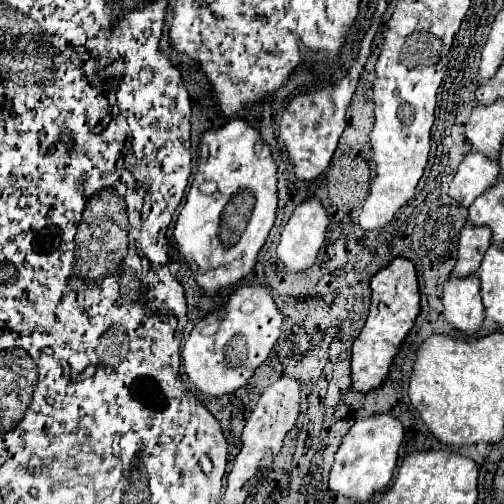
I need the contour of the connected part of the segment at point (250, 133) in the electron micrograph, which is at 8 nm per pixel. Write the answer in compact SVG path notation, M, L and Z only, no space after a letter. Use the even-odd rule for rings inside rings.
M232 119L216 131L206 131L202 143L208 147L208 157L198 161L194 181L206 179L199 185L203 195L192 183L174 227L174 239L180 255L196 265L196 283L204 295L216 297L254 269L258 251L266 243L278 203L276 165L260 133L242 119Z

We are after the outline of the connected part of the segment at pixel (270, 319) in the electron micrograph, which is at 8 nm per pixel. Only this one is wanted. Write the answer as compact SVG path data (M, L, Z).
M238 287L222 313L212 313L196 323L184 351L188 381L206 397L224 397L242 389L254 371L268 359L280 337L282 315L266 287Z

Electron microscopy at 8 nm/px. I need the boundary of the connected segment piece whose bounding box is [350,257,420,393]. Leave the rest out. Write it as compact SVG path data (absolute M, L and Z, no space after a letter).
M396 257L386 269L376 273L370 281L372 305L364 329L352 345L352 391L368 393L380 389L390 375L390 365L394 363L404 339L420 315L420 293L416 281L416 269L408 259Z

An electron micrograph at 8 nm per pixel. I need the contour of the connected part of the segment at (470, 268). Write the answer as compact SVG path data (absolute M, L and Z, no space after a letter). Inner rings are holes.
M466 225L460 233L458 241L458 261L454 267L456 277L470 277L476 275L480 269L482 257L490 247L492 231L488 227L470 227Z

